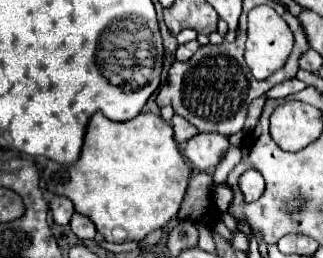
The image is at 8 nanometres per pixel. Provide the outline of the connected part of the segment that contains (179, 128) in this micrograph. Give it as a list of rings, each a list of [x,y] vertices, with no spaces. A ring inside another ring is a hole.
[[[178,114],[172,118],[172,126],[174,126],[174,136],[176,136],[176,142],[178,142],[178,144],[184,144],[186,140],[190,140],[192,136],[198,134],[196,126],[192,126],[188,120],[184,120],[184,118],[178,116]]]

